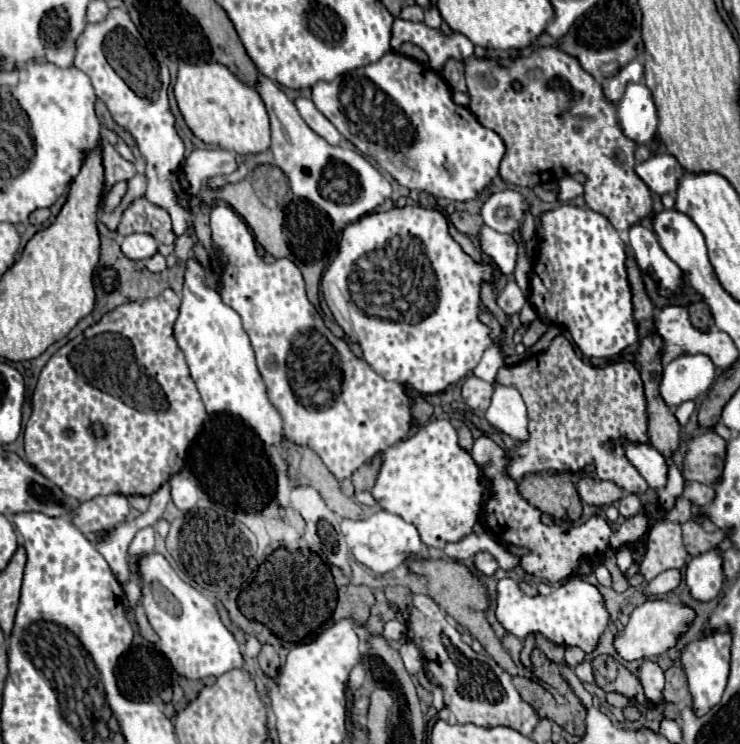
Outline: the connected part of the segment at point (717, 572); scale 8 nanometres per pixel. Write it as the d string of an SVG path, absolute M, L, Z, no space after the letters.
M718 550L692 558L686 566L686 586L696 602L710 602L722 590L722 556Z

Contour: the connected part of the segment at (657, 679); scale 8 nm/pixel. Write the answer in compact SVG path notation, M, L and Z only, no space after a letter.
M644 660L640 666L638 666L638 680L646 692L646 698L656 702L660 700L662 696L662 690L664 690L664 672L660 670L660 666L656 662L650 662L650 660Z

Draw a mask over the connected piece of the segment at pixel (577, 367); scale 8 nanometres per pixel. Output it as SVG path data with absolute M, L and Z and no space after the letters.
M558 336L558 338L554 338L554 342L550 344L550 348L544 354L532 356L524 364L502 366L498 370L498 382L504 386L518 388L518 392L522 394L524 404L528 408L528 420L530 420L528 422L528 434L530 434L528 440L518 442L518 446L510 452L514 460L508 460L508 468L506 468L508 478L520 482L520 478L530 472L548 472L548 470L578 472L586 464L594 462L598 478L614 482L626 494L644 494L648 490L646 480L624 458L624 448L616 446L612 449L610 446L610 442L620 436L628 438L630 442L650 443L646 432L646 400L644 400L644 392L642 392L642 380L640 380L640 374L634 368L634 364L616 362L616 364L608 364L604 368L588 366L574 352L572 344L564 336Z

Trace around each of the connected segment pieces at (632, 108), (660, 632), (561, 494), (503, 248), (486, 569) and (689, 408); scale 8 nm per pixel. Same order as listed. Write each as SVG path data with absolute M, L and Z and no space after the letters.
M628 84L618 104L618 120L624 136L636 144L652 144L656 138L656 106L644 84Z
M646 600L632 614L622 632L614 636L614 648L622 660L642 660L658 656L676 644L678 634L684 634L694 618L694 610L678 602L668 600Z
M530 474L518 484L518 492L534 508L554 518L578 520L582 514L576 486L562 474Z
M486 224L480 228L478 234L480 252L492 258L492 264L496 266L498 274L510 274L516 264L516 242L510 234L500 234Z
M478 552L478 554L474 556L474 566L476 566L476 570L478 570L480 574L484 574L484 576L494 576L496 570L498 570L498 562L496 562L494 556L488 554L488 552Z
M688 401L682 403L675 411L675 416L679 424L683 427L689 421L689 418L696 408L696 401Z

